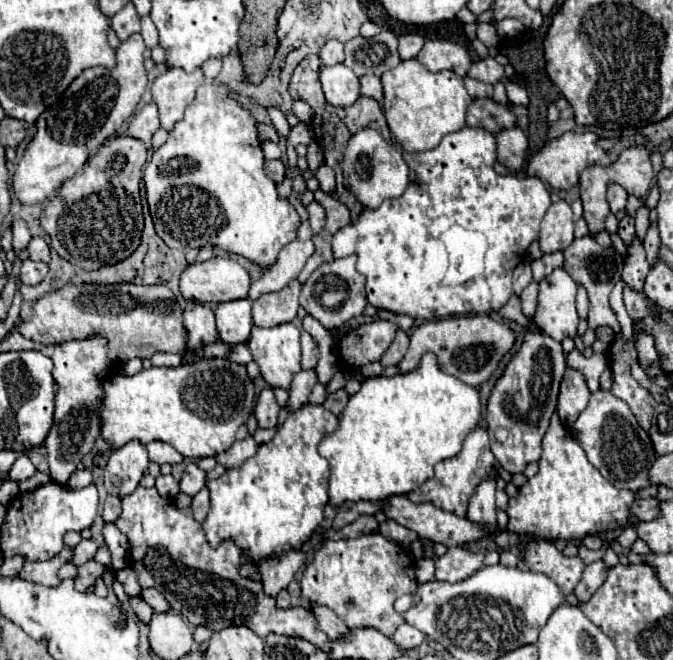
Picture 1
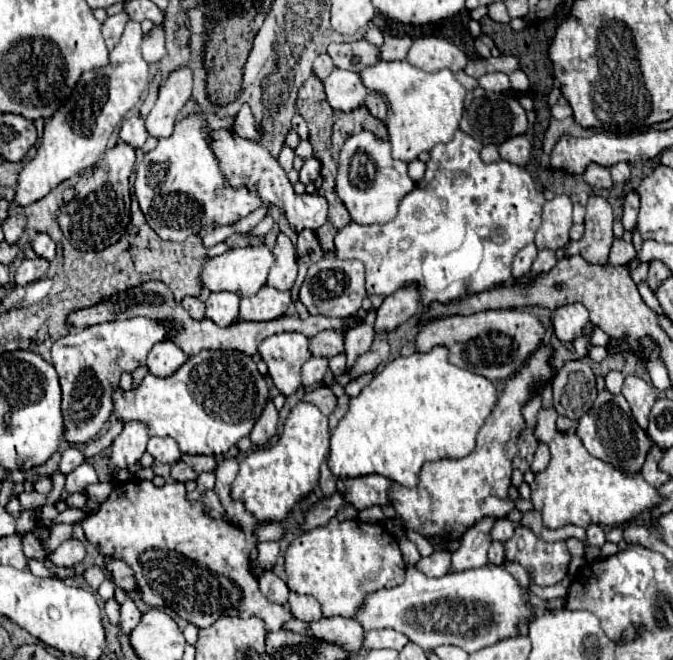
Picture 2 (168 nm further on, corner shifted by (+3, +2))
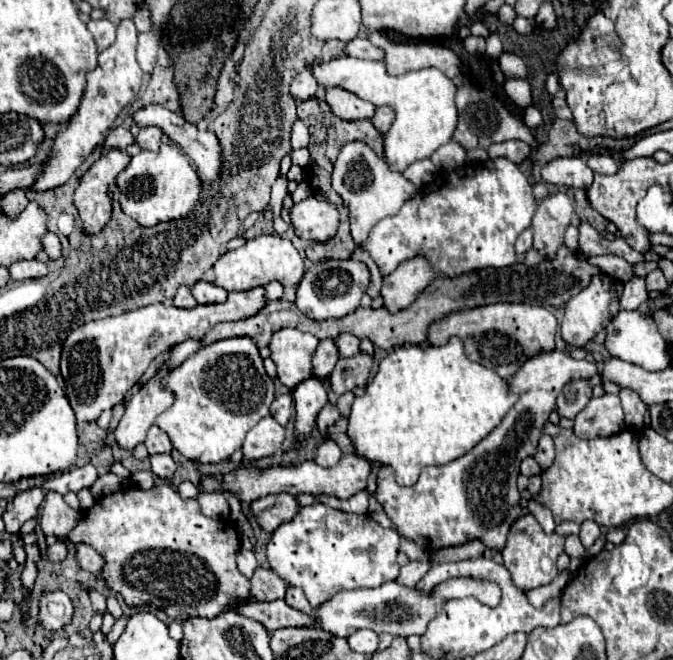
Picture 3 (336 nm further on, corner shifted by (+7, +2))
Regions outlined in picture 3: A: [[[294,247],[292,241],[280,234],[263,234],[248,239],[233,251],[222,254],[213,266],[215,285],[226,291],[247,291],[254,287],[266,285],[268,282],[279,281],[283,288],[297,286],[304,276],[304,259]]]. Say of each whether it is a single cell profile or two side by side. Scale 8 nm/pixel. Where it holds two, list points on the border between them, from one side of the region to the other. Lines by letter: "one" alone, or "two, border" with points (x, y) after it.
A: one

